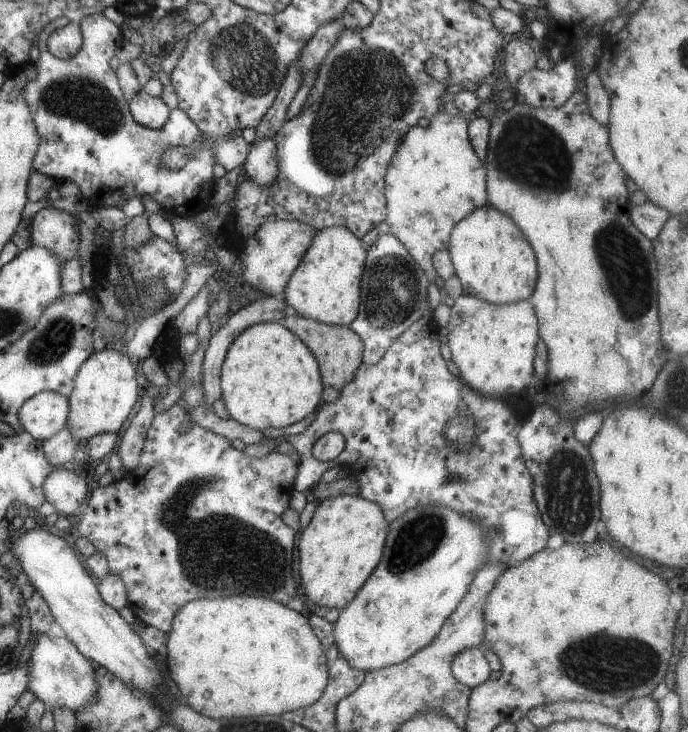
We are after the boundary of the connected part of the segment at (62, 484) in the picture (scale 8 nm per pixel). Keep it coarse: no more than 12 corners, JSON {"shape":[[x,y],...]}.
{"shape":[[53,468],[42,484],[57,514],[74,518],[91,483],[77,470]]}

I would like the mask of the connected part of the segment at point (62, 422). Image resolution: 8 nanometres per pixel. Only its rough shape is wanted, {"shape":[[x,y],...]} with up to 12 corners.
{"shape":[[39,391],[18,410],[23,430],[44,441],[66,425],[68,400]]}

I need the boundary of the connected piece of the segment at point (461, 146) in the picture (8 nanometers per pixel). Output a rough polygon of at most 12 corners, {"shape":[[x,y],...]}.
{"shape":[[468,117],[408,128],[384,221],[428,282],[454,224],[487,204]]}

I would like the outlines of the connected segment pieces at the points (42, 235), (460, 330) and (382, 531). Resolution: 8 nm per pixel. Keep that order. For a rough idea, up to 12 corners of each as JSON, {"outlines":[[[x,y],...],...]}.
{"outlines":[[[44,207],[29,226],[31,245],[63,263],[80,237],[71,213]],[[462,292],[446,327],[469,390],[501,400],[535,382],[527,300]],[[359,495],[320,501],[297,542],[315,606],[349,604],[387,527]]]}

